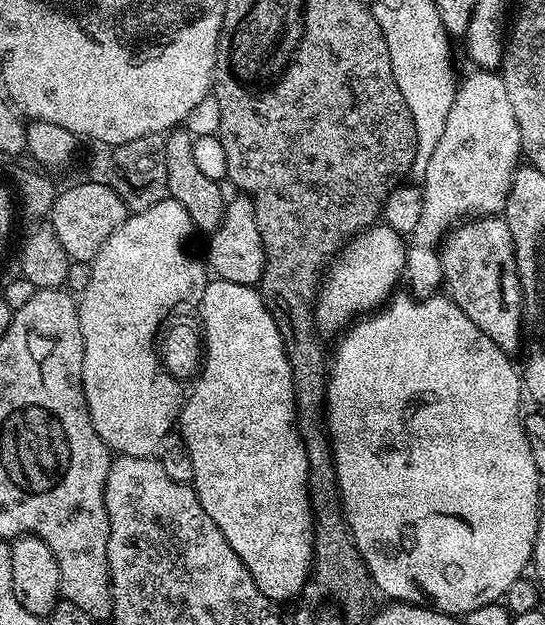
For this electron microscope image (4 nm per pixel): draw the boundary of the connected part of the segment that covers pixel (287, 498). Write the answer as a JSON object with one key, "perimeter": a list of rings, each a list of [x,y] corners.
{"perimeter":[[[221,279],[207,280],[202,292],[200,310],[205,329],[207,355],[188,396],[182,402],[180,414],[182,441],[186,444],[186,453],[190,456],[190,473],[194,476],[192,478],[194,494],[200,499],[200,507],[204,507],[204,511],[208,511],[212,523],[216,523],[216,527],[220,527],[220,531],[226,542],[232,547],[232,551],[236,551],[236,555],[252,575],[256,587],[260,587],[260,591],[264,591],[266,598],[272,602],[290,601],[305,587],[306,580],[308,582],[311,580],[314,563],[314,520],[310,514],[310,496],[306,486],[308,483],[308,459],[296,424],[292,367],[288,367],[288,359],[284,351],[284,343],[280,339],[280,331],[276,331],[276,323],[272,319],[272,315],[268,315],[268,307],[264,303],[261,292],[255,286],[228,283]]]}

